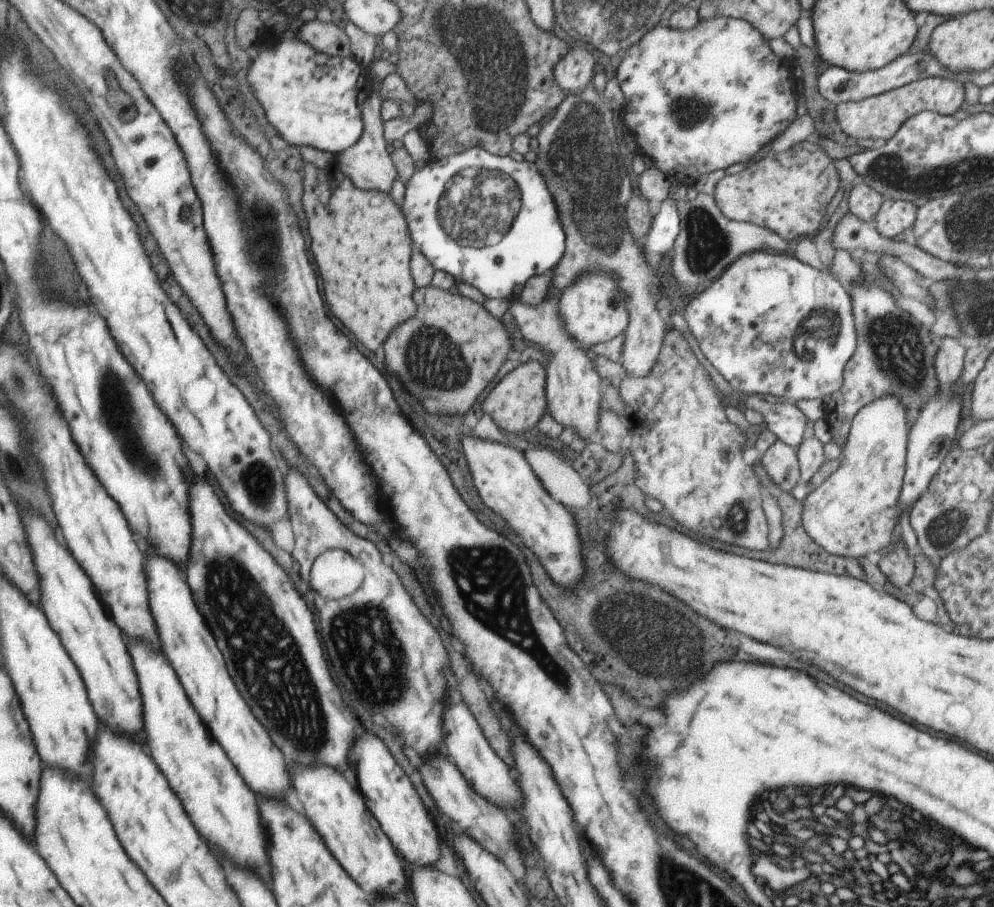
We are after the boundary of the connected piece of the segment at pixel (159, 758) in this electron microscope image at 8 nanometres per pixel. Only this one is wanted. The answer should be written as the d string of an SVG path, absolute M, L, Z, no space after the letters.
M144 640L132 642L130 650L136 658L136 668L140 670L140 684L146 702L148 746L152 746L156 762L160 762L160 766L164 766L164 774L172 778L172 786L176 786L176 792L184 798L184 804L188 806L196 826L200 826L200 832L210 836L212 844L218 844L232 856L244 858L244 862L252 862L252 866L260 866L260 870L270 878L268 836L264 832L256 792L250 786L246 788L246 780L238 766L226 748L212 736L166 654Z

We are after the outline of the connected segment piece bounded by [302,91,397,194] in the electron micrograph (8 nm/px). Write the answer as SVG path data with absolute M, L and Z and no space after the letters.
M374 91L366 100L364 100L364 134L360 138L360 142L356 146L352 146L341 154L324 152L318 148L304 146L302 148L302 156L306 156L308 166L314 164L316 168L328 168L332 164L336 164L342 172L345 172L352 178L352 182L356 183L362 190L378 189L388 194L396 182L397 172L394 162L390 157L390 153L386 151L387 141L384 138L384 120L381 117L382 99L380 95Z

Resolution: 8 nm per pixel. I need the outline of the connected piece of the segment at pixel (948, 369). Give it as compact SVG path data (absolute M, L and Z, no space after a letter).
M942 338L940 350L936 352L935 369L938 382L953 385L964 370L967 343L955 338Z

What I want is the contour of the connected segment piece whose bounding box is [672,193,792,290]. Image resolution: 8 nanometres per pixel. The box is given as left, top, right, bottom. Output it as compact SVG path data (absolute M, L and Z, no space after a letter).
M700 194L692 201L686 201L680 204L680 230L674 243L673 249L675 256L673 260L673 275L680 285L686 285L688 288L700 286L708 288L712 284L712 280L719 276L729 268L729 266L736 260L740 259L742 255L751 253L752 251L774 251L776 253L792 253L792 243L784 240L769 228L749 223L746 221L735 221L722 214L718 204L716 204L713 196L708 194Z

